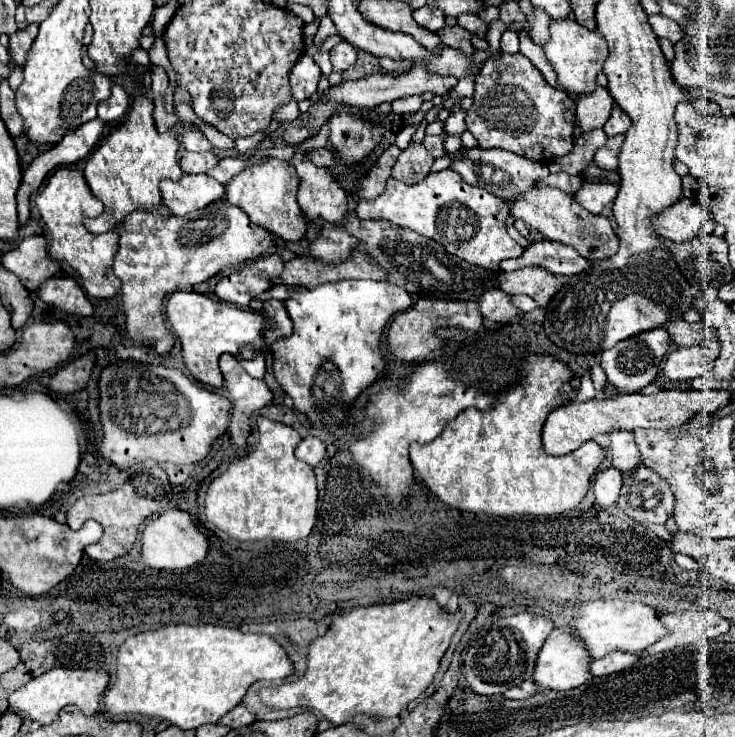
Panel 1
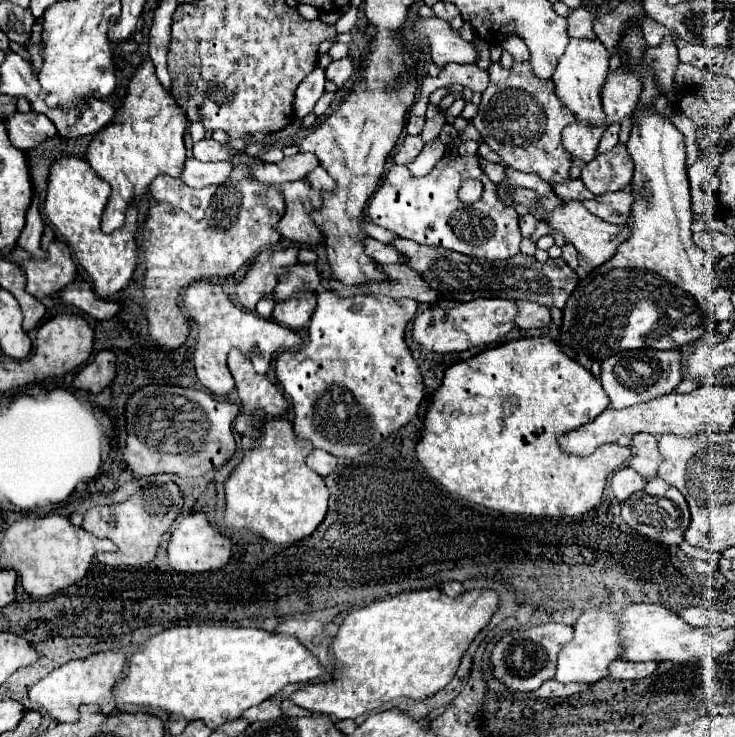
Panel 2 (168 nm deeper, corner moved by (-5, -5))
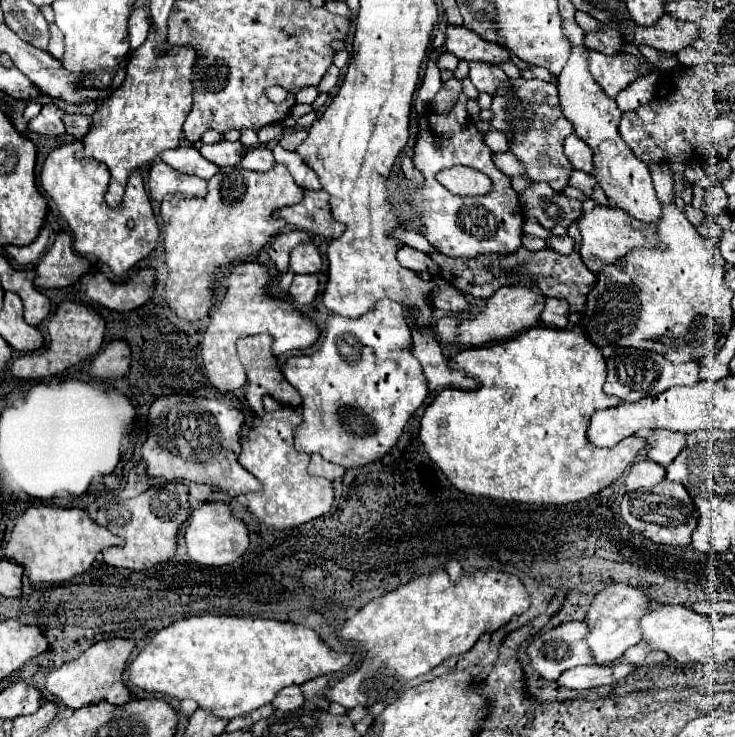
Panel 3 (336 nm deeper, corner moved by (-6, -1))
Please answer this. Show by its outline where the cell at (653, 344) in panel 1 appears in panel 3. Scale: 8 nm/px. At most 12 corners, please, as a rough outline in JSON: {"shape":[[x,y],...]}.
{"shape":[[615,349],[603,391],[623,401],[695,385],[697,363]]}

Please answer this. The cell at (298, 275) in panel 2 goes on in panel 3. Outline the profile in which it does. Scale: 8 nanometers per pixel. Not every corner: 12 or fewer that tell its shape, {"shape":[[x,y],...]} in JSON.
{"shape":[[313,241],[291,251],[295,273],[319,273],[321,253]]}

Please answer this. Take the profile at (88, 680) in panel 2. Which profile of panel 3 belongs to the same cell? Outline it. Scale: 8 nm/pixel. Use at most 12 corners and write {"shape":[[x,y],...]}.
{"shape":[[99,641],[49,673],[65,707],[131,699],[123,673],[135,641]]}

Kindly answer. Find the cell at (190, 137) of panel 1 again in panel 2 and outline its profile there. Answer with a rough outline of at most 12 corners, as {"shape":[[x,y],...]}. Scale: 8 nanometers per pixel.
{"shape":[[212,138],[193,146],[198,161],[232,161],[234,149]]}

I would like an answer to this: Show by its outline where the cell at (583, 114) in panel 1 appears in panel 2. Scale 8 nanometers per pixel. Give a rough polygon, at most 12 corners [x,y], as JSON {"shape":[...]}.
{"shape":[[572,123],[562,143],[572,157],[590,161],[606,125]]}

